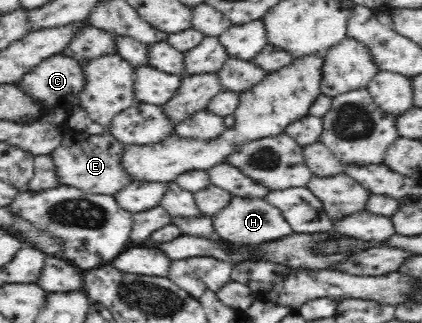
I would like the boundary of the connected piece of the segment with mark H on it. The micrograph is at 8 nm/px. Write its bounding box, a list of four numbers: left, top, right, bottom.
[213,196,294,246]

